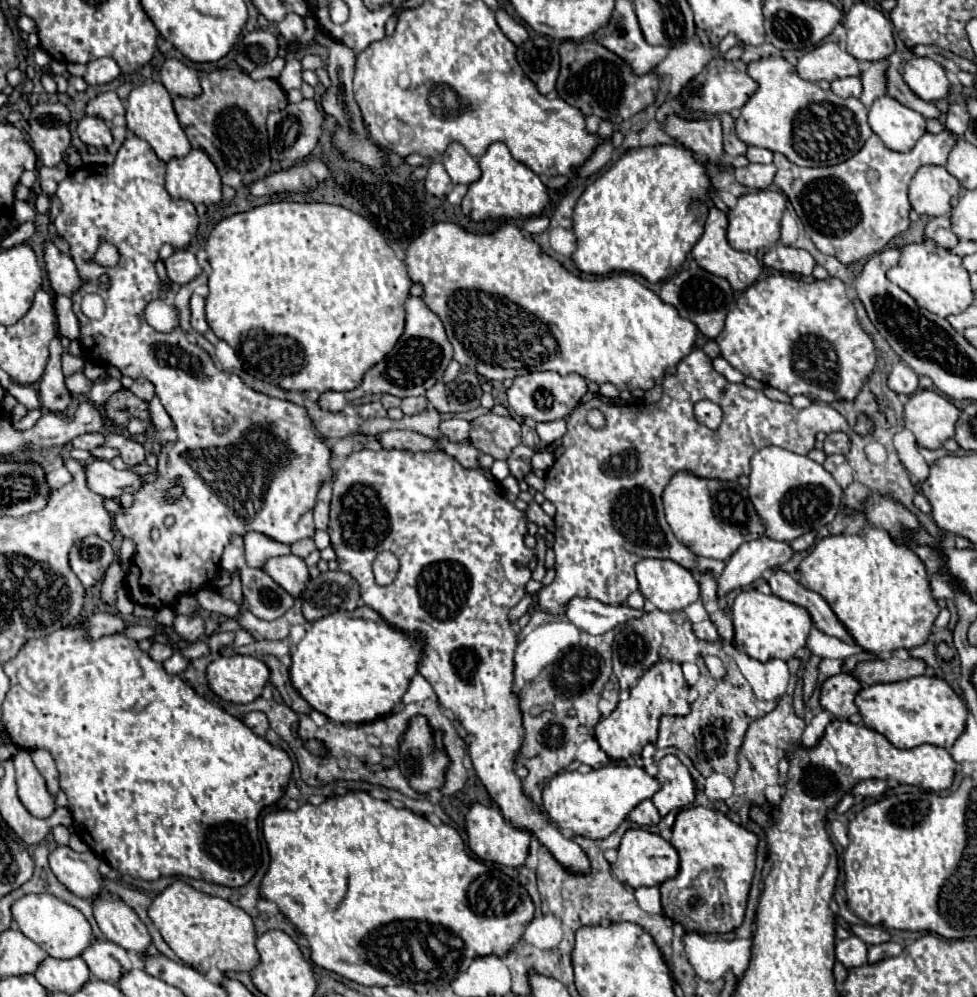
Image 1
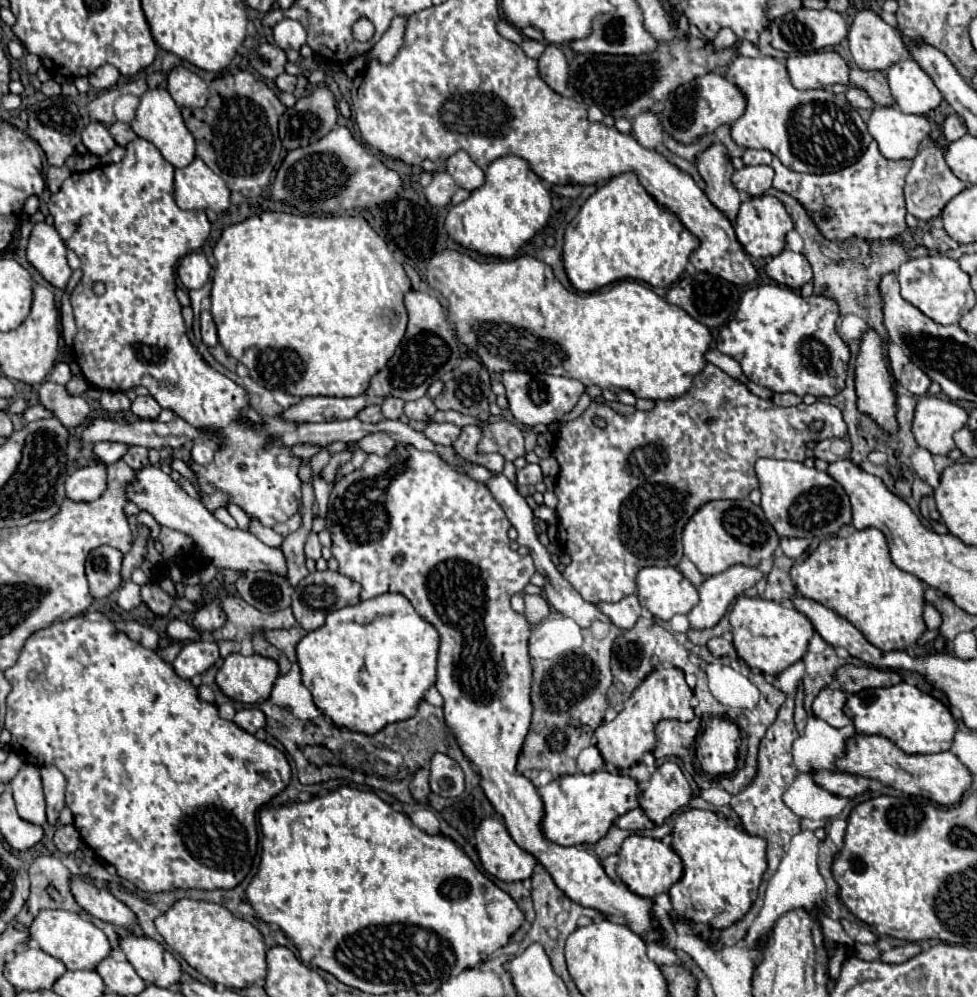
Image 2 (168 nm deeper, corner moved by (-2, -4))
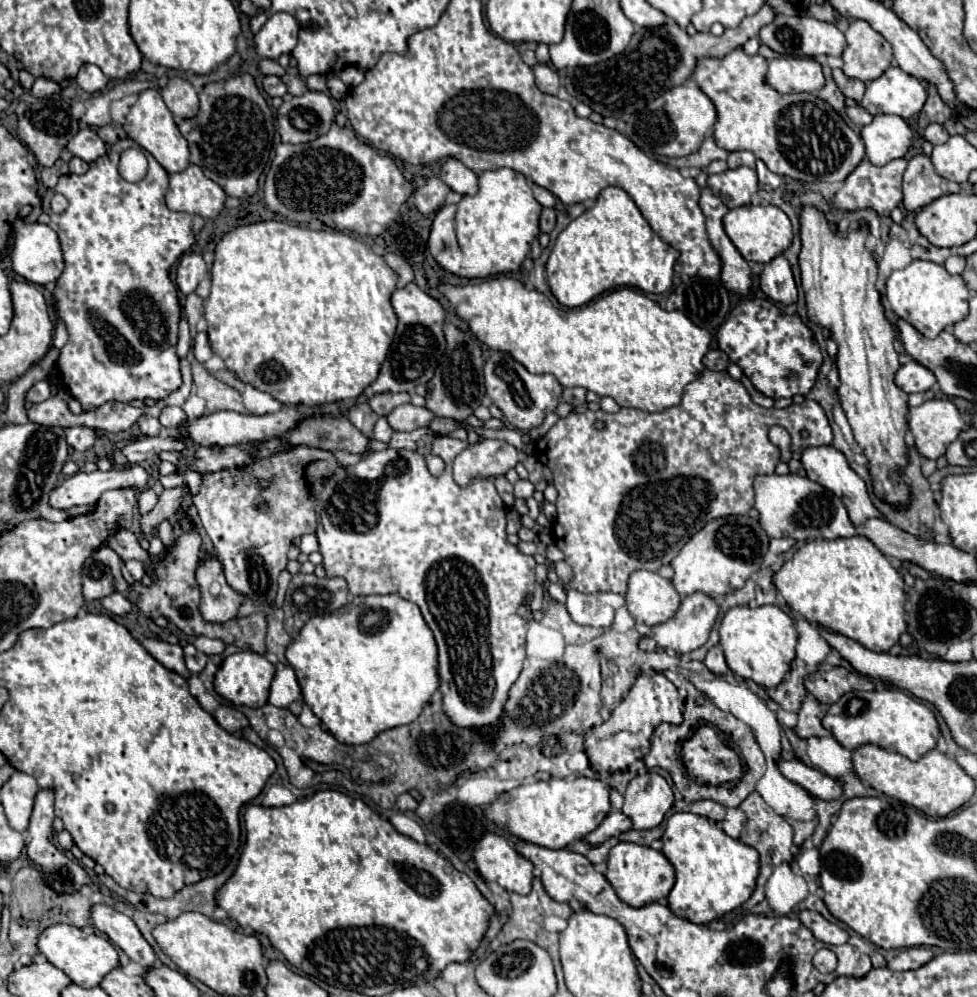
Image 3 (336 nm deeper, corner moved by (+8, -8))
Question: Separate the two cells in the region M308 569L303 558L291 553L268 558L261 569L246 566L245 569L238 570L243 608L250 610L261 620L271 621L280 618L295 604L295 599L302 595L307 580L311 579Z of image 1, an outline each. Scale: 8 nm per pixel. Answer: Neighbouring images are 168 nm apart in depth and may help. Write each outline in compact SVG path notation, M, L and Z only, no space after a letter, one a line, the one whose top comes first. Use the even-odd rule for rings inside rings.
M292 553L268 558L261 569L295 598L302 595L307 580L311 579L304 559Z
M246 566L238 573L243 593L242 606L257 618L276 620L295 604L296 598L270 579L262 569Z

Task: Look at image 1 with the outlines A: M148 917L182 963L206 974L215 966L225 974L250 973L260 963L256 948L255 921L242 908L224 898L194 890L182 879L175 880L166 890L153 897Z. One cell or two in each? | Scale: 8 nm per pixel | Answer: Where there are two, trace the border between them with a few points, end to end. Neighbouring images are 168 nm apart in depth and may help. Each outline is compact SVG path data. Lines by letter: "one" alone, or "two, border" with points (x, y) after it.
A: one

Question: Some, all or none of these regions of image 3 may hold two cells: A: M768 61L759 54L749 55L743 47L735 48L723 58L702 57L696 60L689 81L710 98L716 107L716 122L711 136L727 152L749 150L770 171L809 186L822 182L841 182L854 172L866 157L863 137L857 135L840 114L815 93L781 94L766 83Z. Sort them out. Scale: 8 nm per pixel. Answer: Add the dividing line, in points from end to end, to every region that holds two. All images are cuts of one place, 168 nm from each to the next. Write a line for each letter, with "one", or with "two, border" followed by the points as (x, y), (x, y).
A: one

